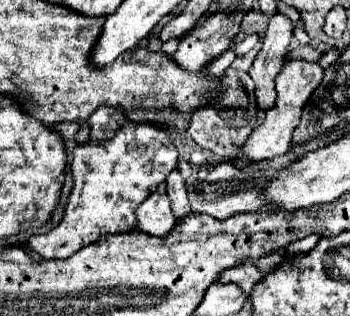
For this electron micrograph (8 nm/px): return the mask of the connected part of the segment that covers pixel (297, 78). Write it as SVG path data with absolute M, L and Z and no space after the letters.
M288 60L282 68L282 72L276 78L276 104L266 110L264 120L256 126L256 130L250 134L248 142L244 142L244 146L240 146L238 154L232 158L226 158L228 164L234 164L236 158L250 158L250 160L268 160L274 158L278 154L284 154L290 148L290 138L292 138L292 130L298 126L300 122L300 112L304 108L304 104L308 102L308 98L312 96L312 92L320 86L324 78L324 68L318 62L308 62L308 60Z

